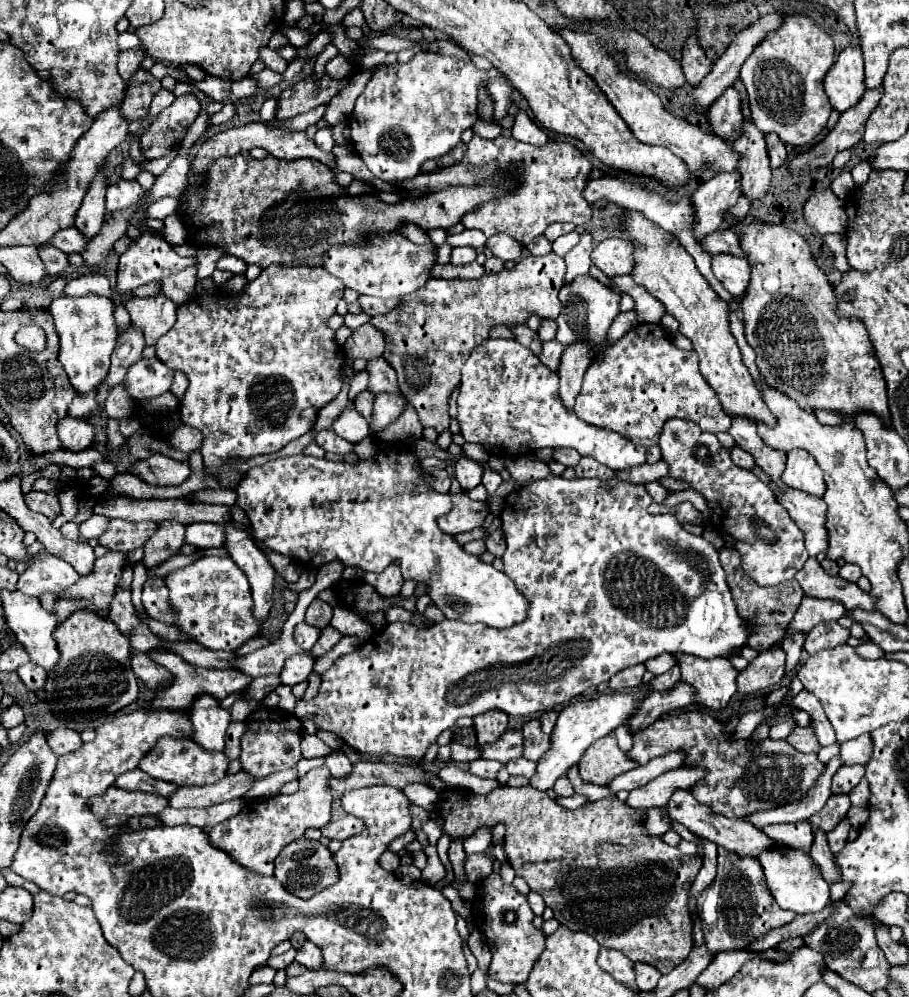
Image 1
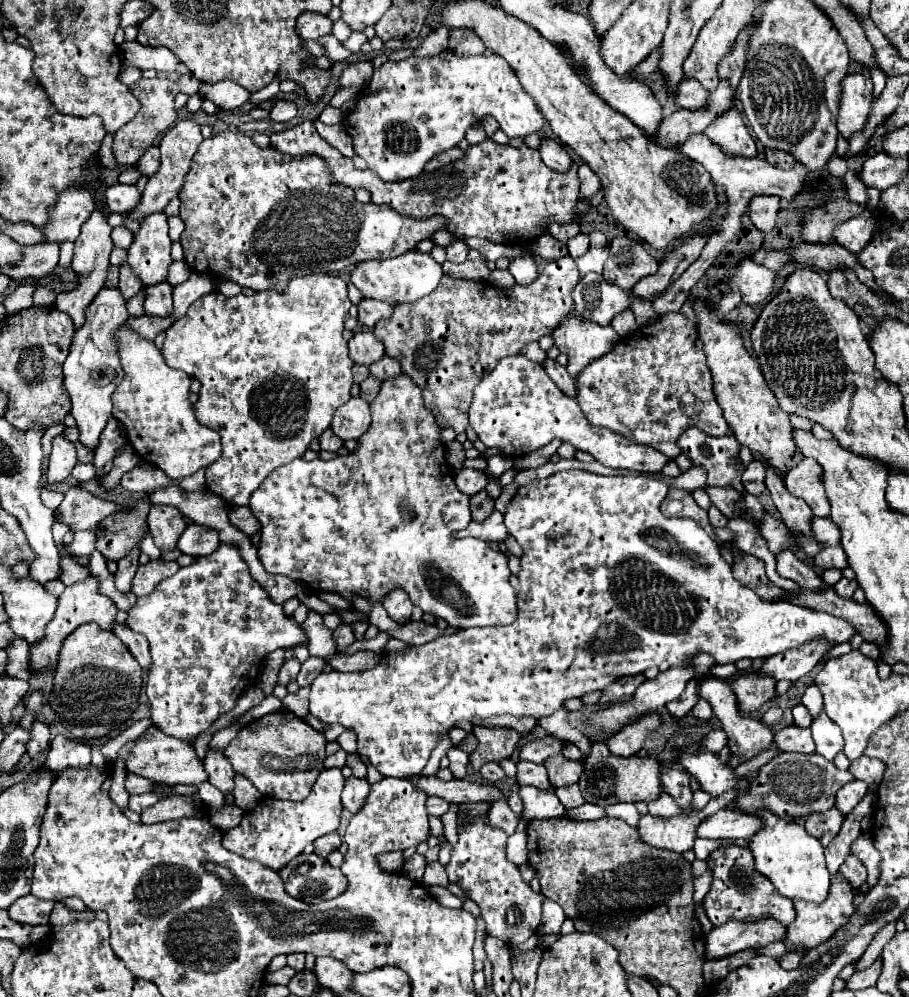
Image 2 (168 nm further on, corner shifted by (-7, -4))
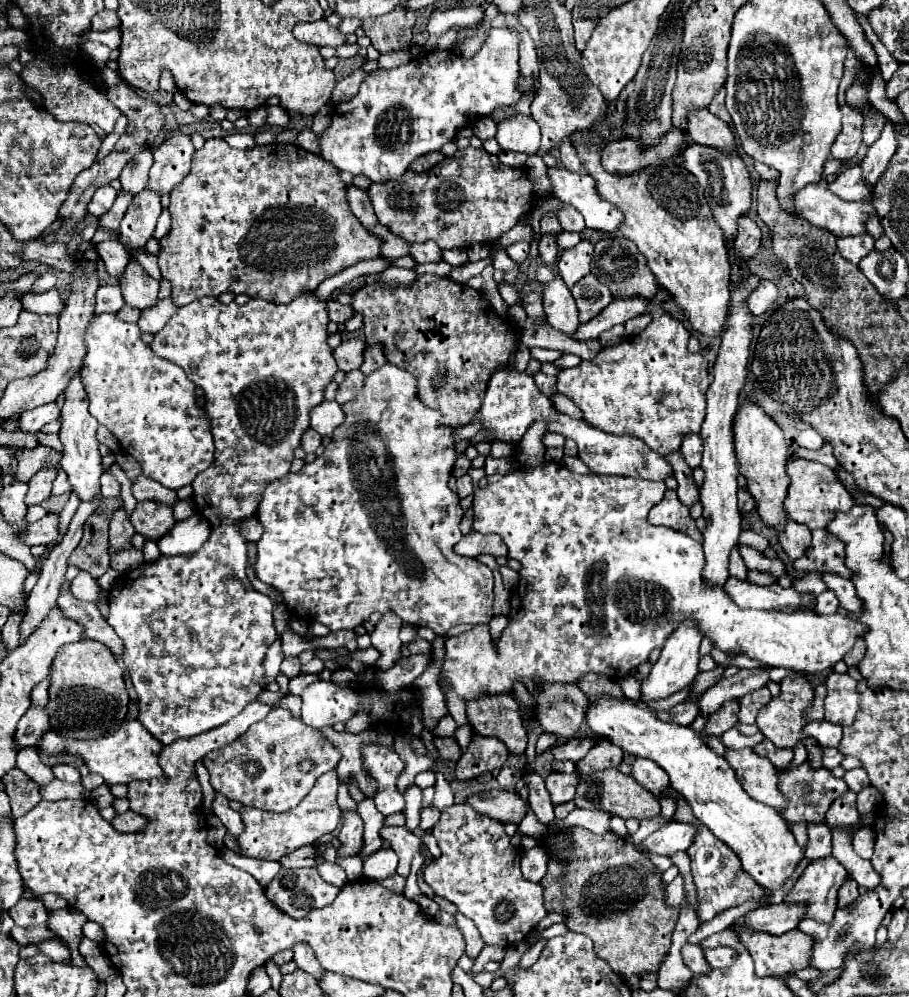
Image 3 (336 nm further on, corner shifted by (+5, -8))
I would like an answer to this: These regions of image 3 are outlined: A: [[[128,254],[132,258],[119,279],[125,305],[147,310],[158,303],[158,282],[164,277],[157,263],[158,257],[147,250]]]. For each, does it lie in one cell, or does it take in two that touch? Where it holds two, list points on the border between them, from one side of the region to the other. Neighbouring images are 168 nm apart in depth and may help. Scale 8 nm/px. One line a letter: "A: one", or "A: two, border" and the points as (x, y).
A: two, border (132, 258), (145, 271), (158, 281)

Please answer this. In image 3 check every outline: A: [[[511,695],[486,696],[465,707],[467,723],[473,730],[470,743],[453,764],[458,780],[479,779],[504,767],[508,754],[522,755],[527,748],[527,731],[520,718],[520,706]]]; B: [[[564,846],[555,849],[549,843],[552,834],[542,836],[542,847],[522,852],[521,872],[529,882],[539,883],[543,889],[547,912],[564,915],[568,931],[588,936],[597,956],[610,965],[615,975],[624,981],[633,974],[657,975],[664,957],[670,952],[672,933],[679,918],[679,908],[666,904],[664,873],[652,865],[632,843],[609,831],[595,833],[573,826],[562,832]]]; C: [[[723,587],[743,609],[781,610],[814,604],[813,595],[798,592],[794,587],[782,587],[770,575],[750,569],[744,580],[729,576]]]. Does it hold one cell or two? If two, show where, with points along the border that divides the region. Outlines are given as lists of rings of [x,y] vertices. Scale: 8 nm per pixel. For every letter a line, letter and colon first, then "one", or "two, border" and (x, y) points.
A: two, border (473, 734), (479, 733), (495, 736), (505, 745), (509, 752)
B: two, border (543, 846), (548, 859), (546, 871), (541, 877), (540, 882)
C: two, border (745, 579), (755, 585), (767, 585), (775, 581)

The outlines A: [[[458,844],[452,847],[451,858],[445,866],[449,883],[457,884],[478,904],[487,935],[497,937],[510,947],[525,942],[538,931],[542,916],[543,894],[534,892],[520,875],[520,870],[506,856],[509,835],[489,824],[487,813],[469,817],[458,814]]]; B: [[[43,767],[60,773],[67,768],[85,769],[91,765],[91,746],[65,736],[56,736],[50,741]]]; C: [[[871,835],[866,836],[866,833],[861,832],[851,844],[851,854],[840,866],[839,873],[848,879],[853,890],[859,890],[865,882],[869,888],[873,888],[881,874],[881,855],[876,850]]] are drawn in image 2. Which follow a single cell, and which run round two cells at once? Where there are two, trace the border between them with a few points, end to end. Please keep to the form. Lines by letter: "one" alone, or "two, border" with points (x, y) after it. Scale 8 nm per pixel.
A: one
B: one
C: two, border (851, 853), (857, 857), (865, 868), (867, 881)

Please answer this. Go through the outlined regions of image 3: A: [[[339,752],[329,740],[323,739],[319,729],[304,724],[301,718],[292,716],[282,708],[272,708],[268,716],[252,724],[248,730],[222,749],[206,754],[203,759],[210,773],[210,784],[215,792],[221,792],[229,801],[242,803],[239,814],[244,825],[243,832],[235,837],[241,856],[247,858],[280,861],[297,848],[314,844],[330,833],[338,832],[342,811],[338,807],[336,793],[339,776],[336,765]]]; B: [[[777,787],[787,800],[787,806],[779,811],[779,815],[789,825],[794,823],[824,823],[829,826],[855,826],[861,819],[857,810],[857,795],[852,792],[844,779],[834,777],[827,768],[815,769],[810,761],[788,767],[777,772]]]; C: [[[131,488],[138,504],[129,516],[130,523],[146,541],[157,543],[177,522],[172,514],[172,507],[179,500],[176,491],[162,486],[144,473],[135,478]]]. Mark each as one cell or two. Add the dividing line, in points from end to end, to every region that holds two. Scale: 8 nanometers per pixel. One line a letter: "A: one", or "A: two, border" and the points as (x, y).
A: two, border (334, 770), (326, 771), (301, 801), (289, 810), (277, 812), (250, 805), (243, 806)
B: two, border (849, 789), (838, 795), (828, 805), (824, 815), (825, 820)
C: two, border (138, 502), (151, 500), (153, 502), (165, 503), (171, 507)

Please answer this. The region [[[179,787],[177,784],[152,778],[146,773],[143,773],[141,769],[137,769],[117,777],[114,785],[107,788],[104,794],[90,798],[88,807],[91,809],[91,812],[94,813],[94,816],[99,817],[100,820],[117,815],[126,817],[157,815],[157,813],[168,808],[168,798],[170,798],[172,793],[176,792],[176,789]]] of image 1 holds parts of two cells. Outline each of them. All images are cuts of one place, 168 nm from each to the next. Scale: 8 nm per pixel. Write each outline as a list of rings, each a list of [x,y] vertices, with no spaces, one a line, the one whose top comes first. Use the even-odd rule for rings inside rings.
[[[141,769],[122,774],[122,776],[117,777],[114,785],[124,790],[142,790],[142,792],[163,796],[167,799],[180,787],[177,784],[152,778],[143,773]]]
[[[111,785],[104,794],[90,798],[88,807],[100,820],[117,815],[143,817],[157,815],[168,808],[168,799],[142,790],[124,790]]]

